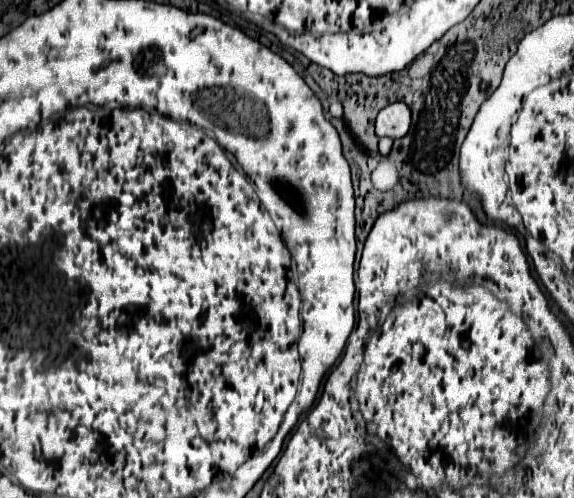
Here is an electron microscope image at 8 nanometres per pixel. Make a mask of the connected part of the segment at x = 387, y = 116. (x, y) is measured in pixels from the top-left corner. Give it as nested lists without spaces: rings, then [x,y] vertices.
[[[394,102],[380,110],[376,118],[378,138],[404,138],[410,130],[410,108],[404,102]]]

